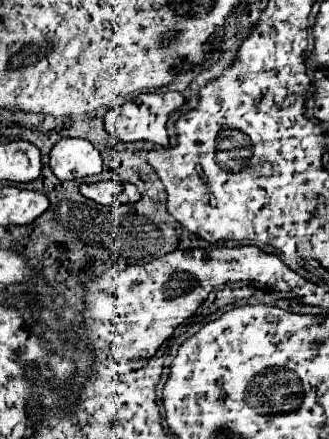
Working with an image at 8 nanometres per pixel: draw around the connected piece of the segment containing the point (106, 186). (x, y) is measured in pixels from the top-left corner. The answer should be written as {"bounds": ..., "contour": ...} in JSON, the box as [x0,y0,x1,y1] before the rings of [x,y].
{"bounds":[80,181,124,207],"contour":[[[102,181],[102,183],[92,183],[92,185],[86,185],[82,183],[80,185],[80,193],[96,203],[102,203],[102,205],[112,205],[116,207],[118,201],[116,197],[124,191],[124,185],[120,181]]]}

